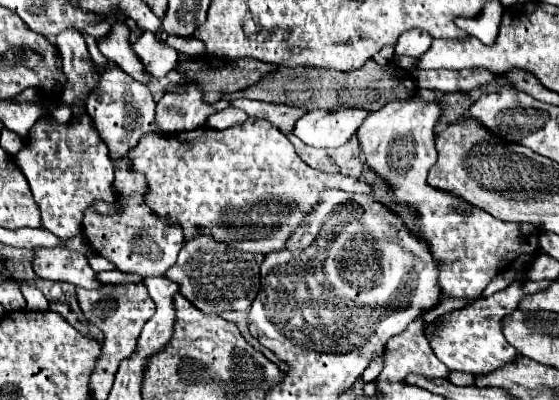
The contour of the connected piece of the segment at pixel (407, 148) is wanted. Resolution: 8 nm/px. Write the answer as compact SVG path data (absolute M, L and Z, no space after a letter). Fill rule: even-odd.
M417 97L391 101L383 109L369 113L357 129L357 139L365 163L389 187L395 201L417 211L415 225L439 269L441 299L477 299L487 283L521 255L537 255L541 251L541 231L531 223L507 223L491 217L487 211L459 199L459 195L435 189L427 183L427 173L437 161L435 125L441 115L439 101L425 103Z

